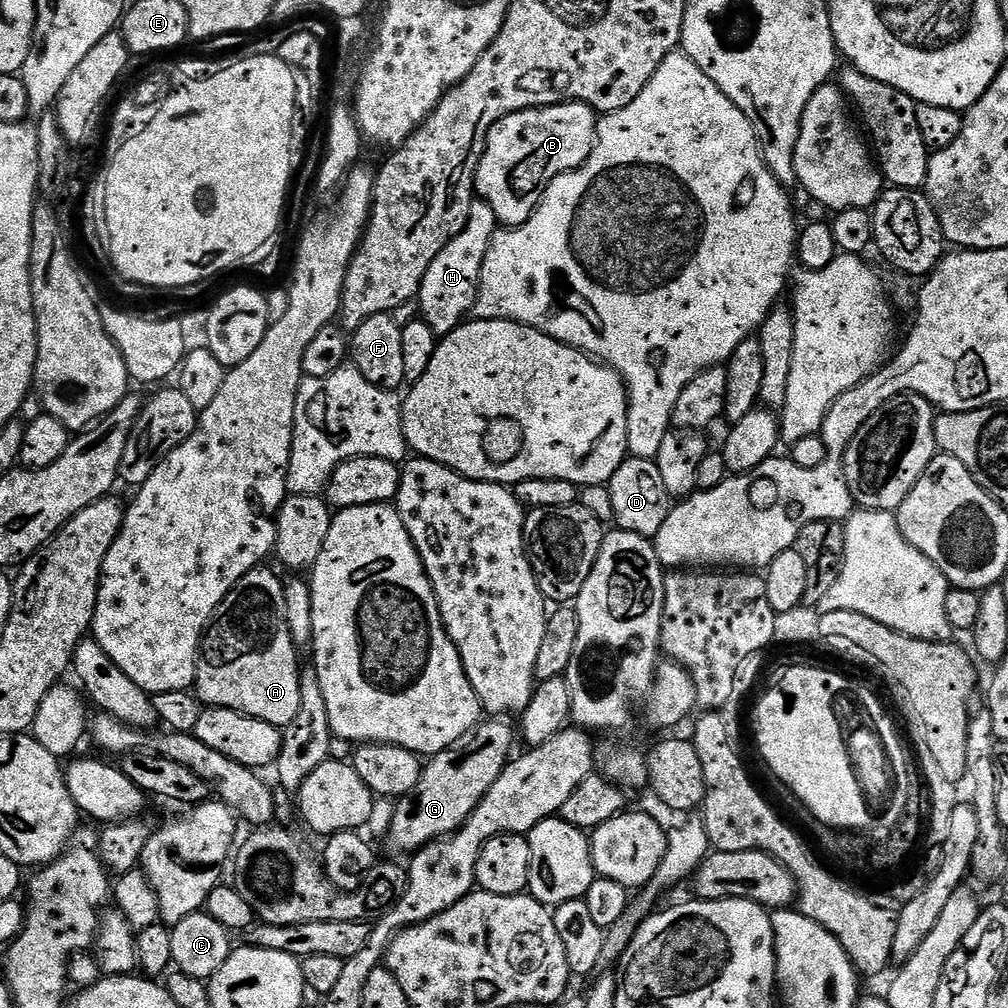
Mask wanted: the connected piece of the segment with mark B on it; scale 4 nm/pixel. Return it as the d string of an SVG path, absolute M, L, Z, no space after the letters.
M573 102L571 104L548 104L544 108L527 108L521 112L510 114L506 118L502 118L488 132L488 141L484 143L484 153L476 167L476 186L475 195L488 203L490 210L494 210L497 225L503 226L505 229L517 228L522 226L530 218L530 214L534 214L534 210L540 205L540 200L544 197L544 191L550 186L550 182L554 182L554 178L558 178L563 172L572 172L576 168L580 168L586 162L586 158L590 158L592 147L596 145L596 121L598 114L588 104Z

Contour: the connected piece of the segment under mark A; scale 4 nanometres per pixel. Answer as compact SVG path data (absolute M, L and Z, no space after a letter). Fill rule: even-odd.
M268 566L250 570L232 587L230 594L226 594L226 598L218 606L215 619L208 625L204 638L200 641L194 692L201 705L245 712L246 715L262 722L270 722L281 730L294 722L300 709L302 667L300 668L300 660L296 657L299 656L298 650L286 626L285 610L284 580L276 577Z

